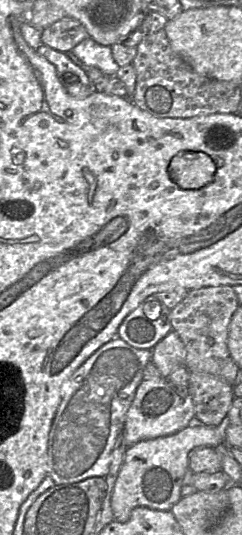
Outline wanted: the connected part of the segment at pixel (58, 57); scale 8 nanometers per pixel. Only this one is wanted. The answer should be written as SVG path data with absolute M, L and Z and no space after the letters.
M43 43L36 51L55 67L61 84L71 96L82 99L96 92L95 85L86 72L76 65L67 53L55 50Z

